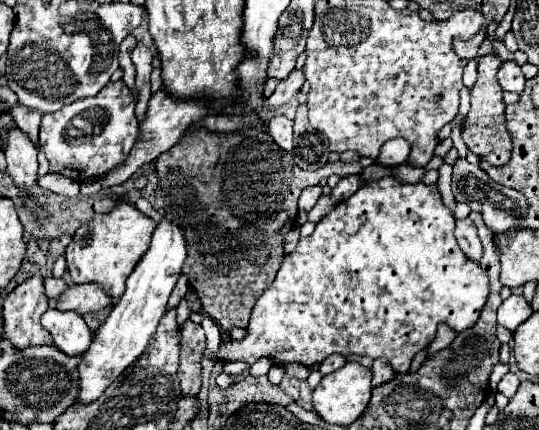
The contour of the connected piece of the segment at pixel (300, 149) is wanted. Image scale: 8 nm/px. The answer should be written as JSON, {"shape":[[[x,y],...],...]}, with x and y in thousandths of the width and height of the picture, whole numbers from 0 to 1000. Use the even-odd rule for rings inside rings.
{"shape":[[[553,244],[545,272],[545,379],[560,393],[586,398],[605,384],[609,374],[609,323],[594,305],[583,305],[571,286],[571,253],[568,244]]]}

